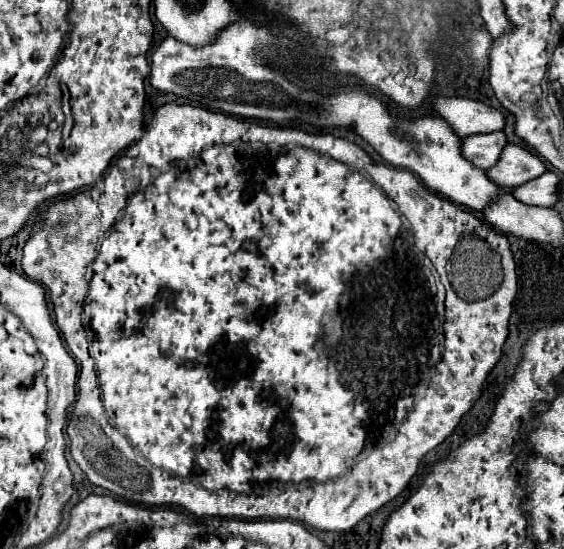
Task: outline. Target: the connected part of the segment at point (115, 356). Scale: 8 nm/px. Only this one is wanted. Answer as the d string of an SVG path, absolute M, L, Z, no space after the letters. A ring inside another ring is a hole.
M167 103L167 105L159 107L159 109L155 111L151 123L149 123L147 129L143 131L143 137L141 137L139 141L135 141L133 145L129 145L129 149L127 149L127 151L115 161L115 165L107 171L105 179L99 181L97 185L93 185L91 189L87 189L87 191L75 195L73 199L59 201L59 203L51 205L49 211L47 211L47 215L45 215L45 219L41 221L41 229L35 231L35 233L29 237L29 241L25 243L25 249L23 249L23 271L25 271L31 279L39 281L41 285L45 283L45 287L49 289L49 295L51 295L51 301L53 301L53 307L55 307L55 321L57 321L57 327L61 329L61 333L63 333L63 337L65 337L65 343L67 343L71 355L73 355L75 361L79 363L79 379L77 379L79 393L77 393L75 405L73 405L71 411L69 411L69 425L67 425L67 433L69 433L69 437L71 437L71 455L73 455L73 459L79 463L79 467L83 469L83 473L87 475L87 479L89 479L93 485L99 485L99 487L111 491L113 495L117 495L117 497L121 497L121 499L125 499L125 501L129 501L129 503L137 503L137 505L143 503L143 505L147 505L147 507L153 507L153 505L179 505L179 507L185 507L189 513L193 513L193 515L197 515L197 517L237 517L237 519L269 519L269 517L271 517L271 519L293 519L293 521L301 521L301 523L305 523L305 525L309 525L309 527L313 527L313 529L321 529L321 531L349 531L349 529L355 527L365 515L377 511L379 507L383 507L385 503L389 503L393 497L397 497L397 495L407 487L407 483L411 481L411 477L417 473L417 467L419 467L419 461L423 459L423 455L429 453L431 449L435 449L439 443L443 443L443 439L445 439L447 435L451 435L451 431L457 427L457 423L459 423L459 419L463 417L463 413L467 413L467 411L473 407L475 399L481 395L481 385L483 385L483 381L487 379L489 371L495 367L495 363L497 363L499 357L501 357L501 349L503 349L503 343L505 343L505 339L507 339L509 317L511 317L511 311L513 311L513 299L515 299L515 295L517 295L517 275L515 275L515 263L513 263L513 253L511 253L511 249L509 249L509 241L507 241L507 237L505 237L501 231L493 229L489 223L481 221L481 219L475 217L473 213L463 211L463 209L461 209L459 205L455 205L453 201L443 199L443 197L431 193L411 171L407 171L407 169L397 169L397 167L391 167L391 165L383 165L381 161L373 161L373 159L371 159L361 147L357 147L355 143L349 143L349 141L345 141L345 139L333 137L333 135L329 135L329 133L325 133L325 135L311 135L311 133L305 133L305 131L301 131L301 129L293 129L293 127L267 127L267 125L255 125L253 121L247 121L247 119L243 119L243 117L235 117L235 115L227 115L227 113L215 113L215 111L205 111L205 113L201 113L201 109L203 109L203 107L175 105L175 103ZM347 165L349 165L351 169L357 169L359 173L369 175L369 177L383 189L383 193L381 193L381 189L377 189L377 185L373 185L371 181L367 181L367 179L365 179L363 175L359 175L357 171L351 171ZM385 195L397 205L397 209L401 211L401 215L405 215L405 219L411 223L411 231L413 231L413 237L415 237L417 245L421 245L421 247L425 245L425 255L431 259L433 265L431 265L429 261L421 261L423 257L419 257L419 261L415 261L415 253L409 251L411 247L393 247L395 237L397 237L405 227L403 227L403 223L401 223L401 219L399 219L399 213L393 209L391 201L389 201ZM109 229L111 229L111 233L109 233L109 237L101 243L101 249L99 249L99 253L97 253L99 237L103 237ZM433 267L435 267L437 273L441 275L441 283L443 283L443 287L447 289L445 323L443 323L443 309L437 305L437 287L435 287ZM87 291L89 291L91 309L93 309L93 317L91 317L91 331L93 331L91 347L90 343L87 343L87 338L91 338L89 331L83 331L83 329L81 329L83 301L86 299L85 295L87 295ZM111 423L125 435L127 441L131 441L133 449L135 449L141 457L143 457L145 453L145 457L149 457L149 461L141 461L141 457L125 457L125 449L121 449L121 445L113 445L113 428L116 428L113 427ZM373 445L378 446L376 446L367 457L363 457L361 461L357 461L357 457L363 453L363 449L365 449L365 447L373 447ZM133 461L141 461L141 465L149 465L149 463L151 463L151 465L159 467L161 469L161 477L157 477L157 481L153 481L153 485L129 485L129 465L133 465ZM169 475L177 477L177 485L169 485ZM185 479L191 481L191 483L194 483L193 481L204 481L204 485L198 485L196 483L195 485L185 485Z

